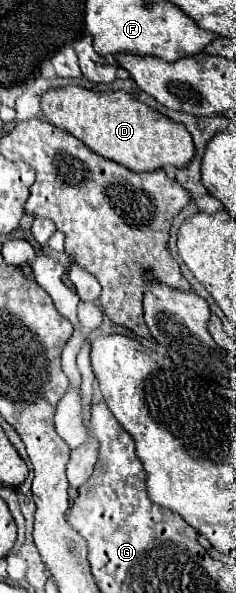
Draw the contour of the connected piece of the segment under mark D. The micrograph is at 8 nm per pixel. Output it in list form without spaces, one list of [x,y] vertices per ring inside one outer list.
[[[83,87],[49,89],[41,95],[43,115],[55,127],[81,139],[93,153],[131,171],[153,171],[165,165],[187,167],[195,155],[193,137],[181,125],[143,105],[125,91],[93,91]]]

